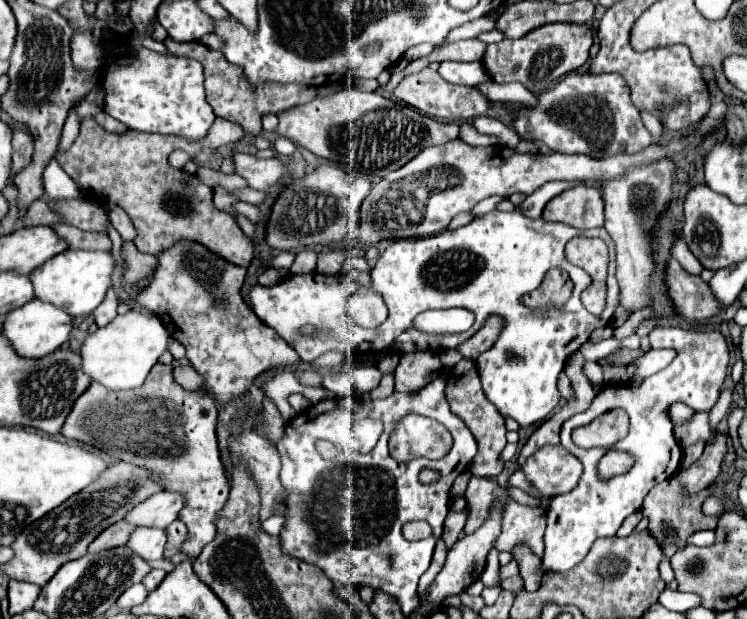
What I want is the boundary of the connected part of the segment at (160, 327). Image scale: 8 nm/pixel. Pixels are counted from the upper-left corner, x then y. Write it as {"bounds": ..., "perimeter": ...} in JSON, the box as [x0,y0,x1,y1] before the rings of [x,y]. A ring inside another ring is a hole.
{"bounds":[82,311,170,389],"perimeter":[[[128,311],[126,315],[116,315],[106,327],[90,333],[82,343],[82,365],[94,381],[108,389],[136,389],[144,383],[150,367],[168,349],[170,333],[164,323],[154,315],[144,315],[138,311]]]}

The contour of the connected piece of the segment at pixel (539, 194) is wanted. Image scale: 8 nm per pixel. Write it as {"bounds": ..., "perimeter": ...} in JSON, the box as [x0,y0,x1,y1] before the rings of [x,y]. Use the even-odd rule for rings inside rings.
{"bounds":[518,181,580,217],"perimeter":[[[548,181],[540,189],[536,189],[536,193],[528,195],[518,209],[522,213],[528,213],[528,217],[540,217],[540,213],[544,211],[544,207],[550,199],[554,199],[558,193],[572,189],[576,185],[580,185],[580,181]]]}

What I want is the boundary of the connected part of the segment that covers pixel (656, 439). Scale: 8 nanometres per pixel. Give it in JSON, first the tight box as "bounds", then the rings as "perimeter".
{"bounds":[542,327,730,573],"perimeter":[[[656,327],[650,333],[650,345],[652,349],[674,349],[676,359],[666,369],[658,371],[652,377],[646,377],[638,387],[604,385],[584,413],[574,415],[568,421],[568,425],[562,425],[560,443],[574,453],[574,443],[570,439],[574,427],[588,425],[590,421],[594,421],[594,417],[610,409],[616,407],[624,409],[630,415],[630,431],[624,437],[624,441],[618,441],[612,449],[622,449],[630,457],[634,457],[634,467],[624,475],[600,479],[596,467],[600,457],[604,457],[610,449],[593,448],[588,453],[576,455],[584,465],[584,475],[580,479],[580,485],[572,493],[552,497],[546,509],[548,525],[544,533],[544,545],[546,545],[542,557],[544,571],[558,573],[578,565],[598,537],[616,535],[622,521],[642,507],[644,497],[650,493],[650,489],[662,483],[664,479],[672,477],[674,471],[678,471],[682,459],[682,447],[674,437],[672,423],[668,417],[668,407],[672,403],[682,401],[696,411],[708,411],[716,405],[720,397],[730,367],[730,347],[726,337],[718,329],[686,331],[682,327]]]}

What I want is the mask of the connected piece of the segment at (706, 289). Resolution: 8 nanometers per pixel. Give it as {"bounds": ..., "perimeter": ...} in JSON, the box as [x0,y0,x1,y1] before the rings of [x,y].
{"bounds":[668,259,722,321],"perimeter":[[[676,259],[668,263],[668,293],[678,309],[690,321],[706,321],[718,311],[722,311],[720,301],[716,301],[714,291],[698,275],[686,273]]]}

